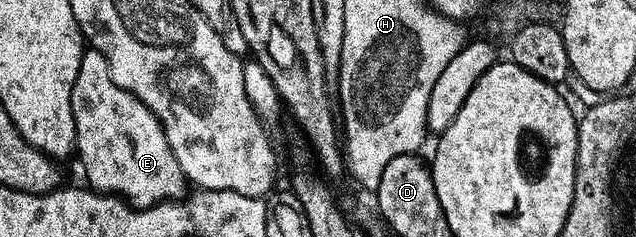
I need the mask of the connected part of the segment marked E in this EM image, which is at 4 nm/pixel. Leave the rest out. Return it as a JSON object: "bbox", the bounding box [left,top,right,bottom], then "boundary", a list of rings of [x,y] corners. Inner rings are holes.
{"bbox":[72,47,187,209],"boundary":[[[93,47],[83,52],[72,93],[72,109],[78,135],[76,153],[82,156],[91,190],[120,197],[136,209],[151,209],[163,201],[176,201],[187,192],[187,177],[170,146],[162,122],[138,96],[129,93],[110,78],[110,64],[106,62],[105,55]]]}

